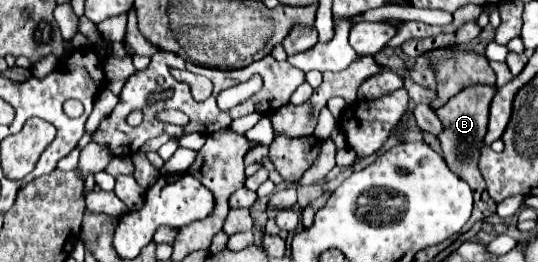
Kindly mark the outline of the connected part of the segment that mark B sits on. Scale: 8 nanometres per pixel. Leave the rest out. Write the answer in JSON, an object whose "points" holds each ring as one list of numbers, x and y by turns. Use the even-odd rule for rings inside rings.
{"points":[[486,85,468,87,436,111,438,119,444,125,444,131,438,135,438,141,440,141,442,153,444,153,444,161,446,161,448,169,454,171,460,179,464,179,474,193,474,211,472,211,472,217,462,231,468,231,476,221,482,221,482,219,496,213,496,201,488,195,484,177,478,169,480,149,484,145,484,135,486,135,486,125,488,125,488,109,490,109,490,101,492,101,494,91,496,91,494,87,486,87],[460,97,462,97,462,101,460,101]]}

